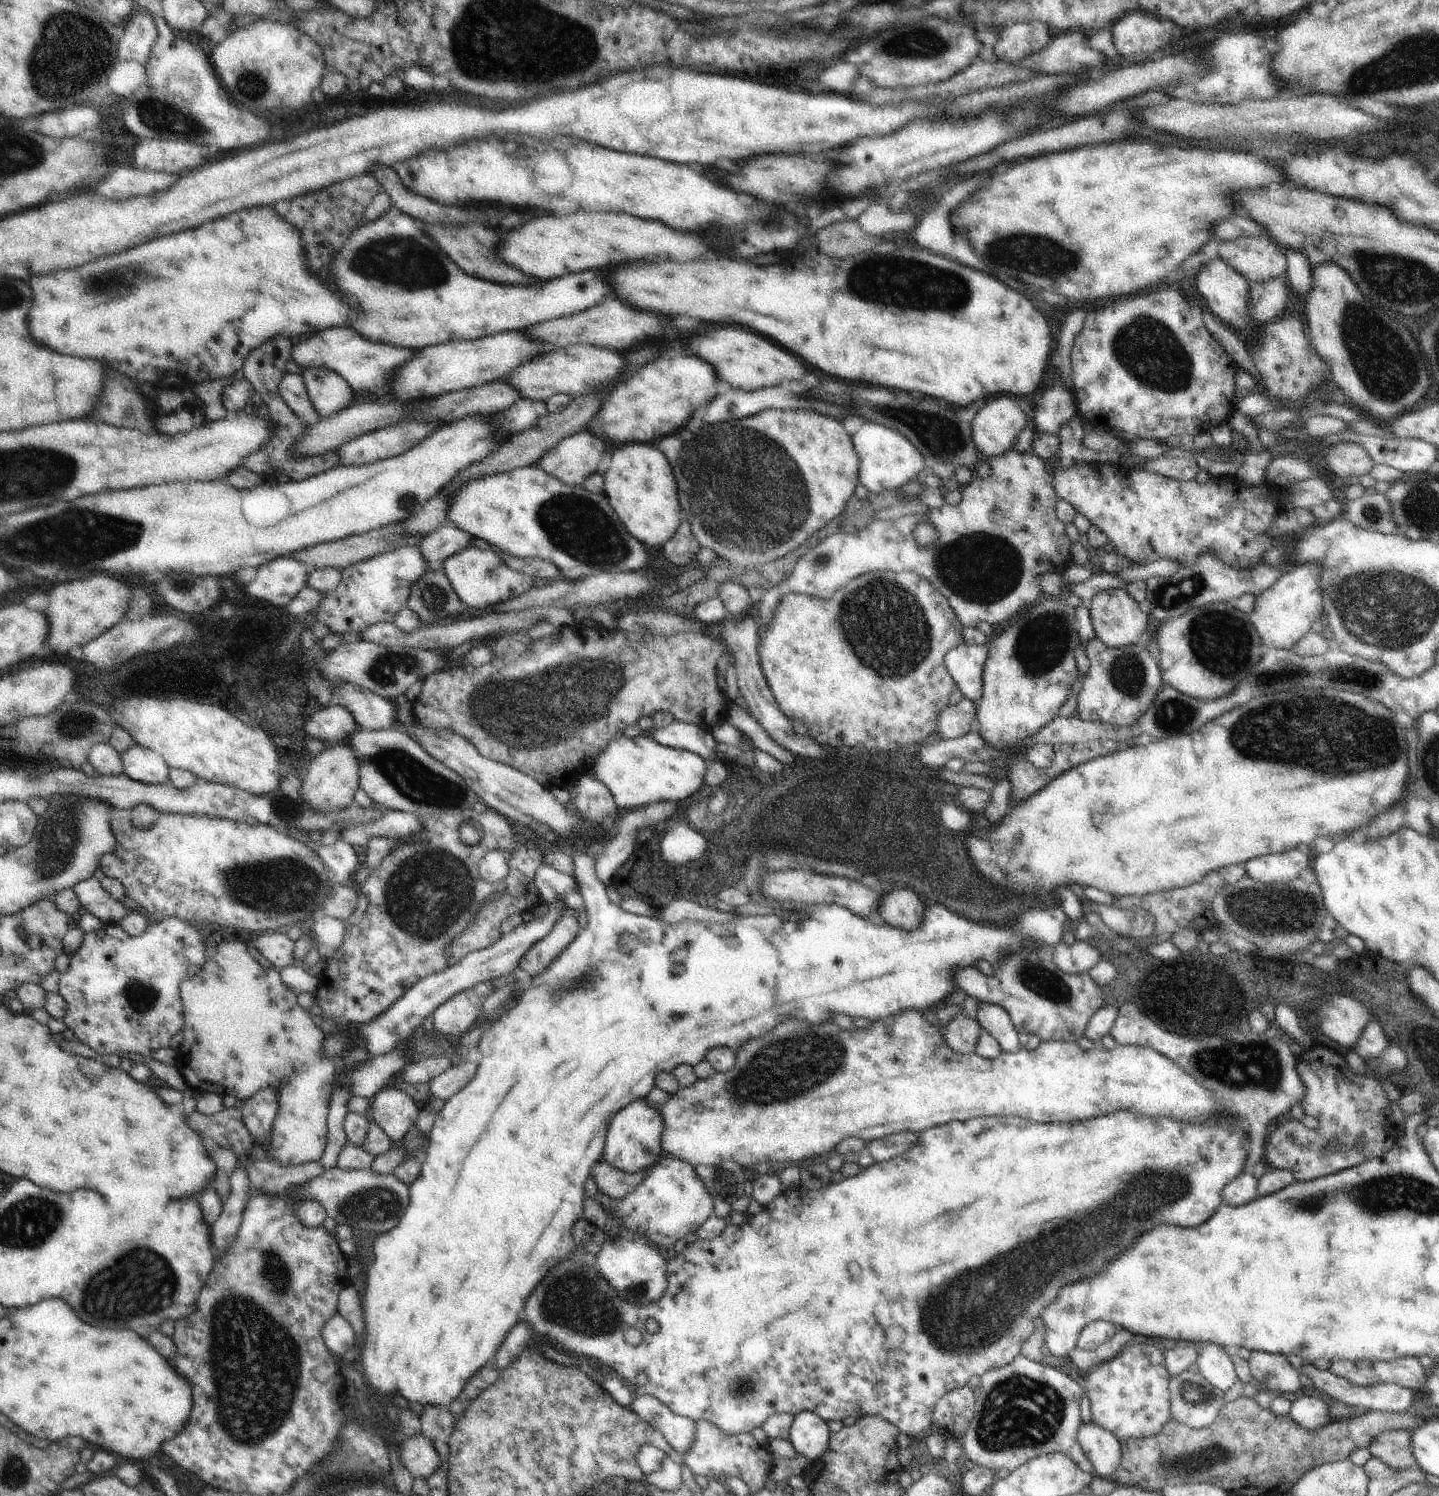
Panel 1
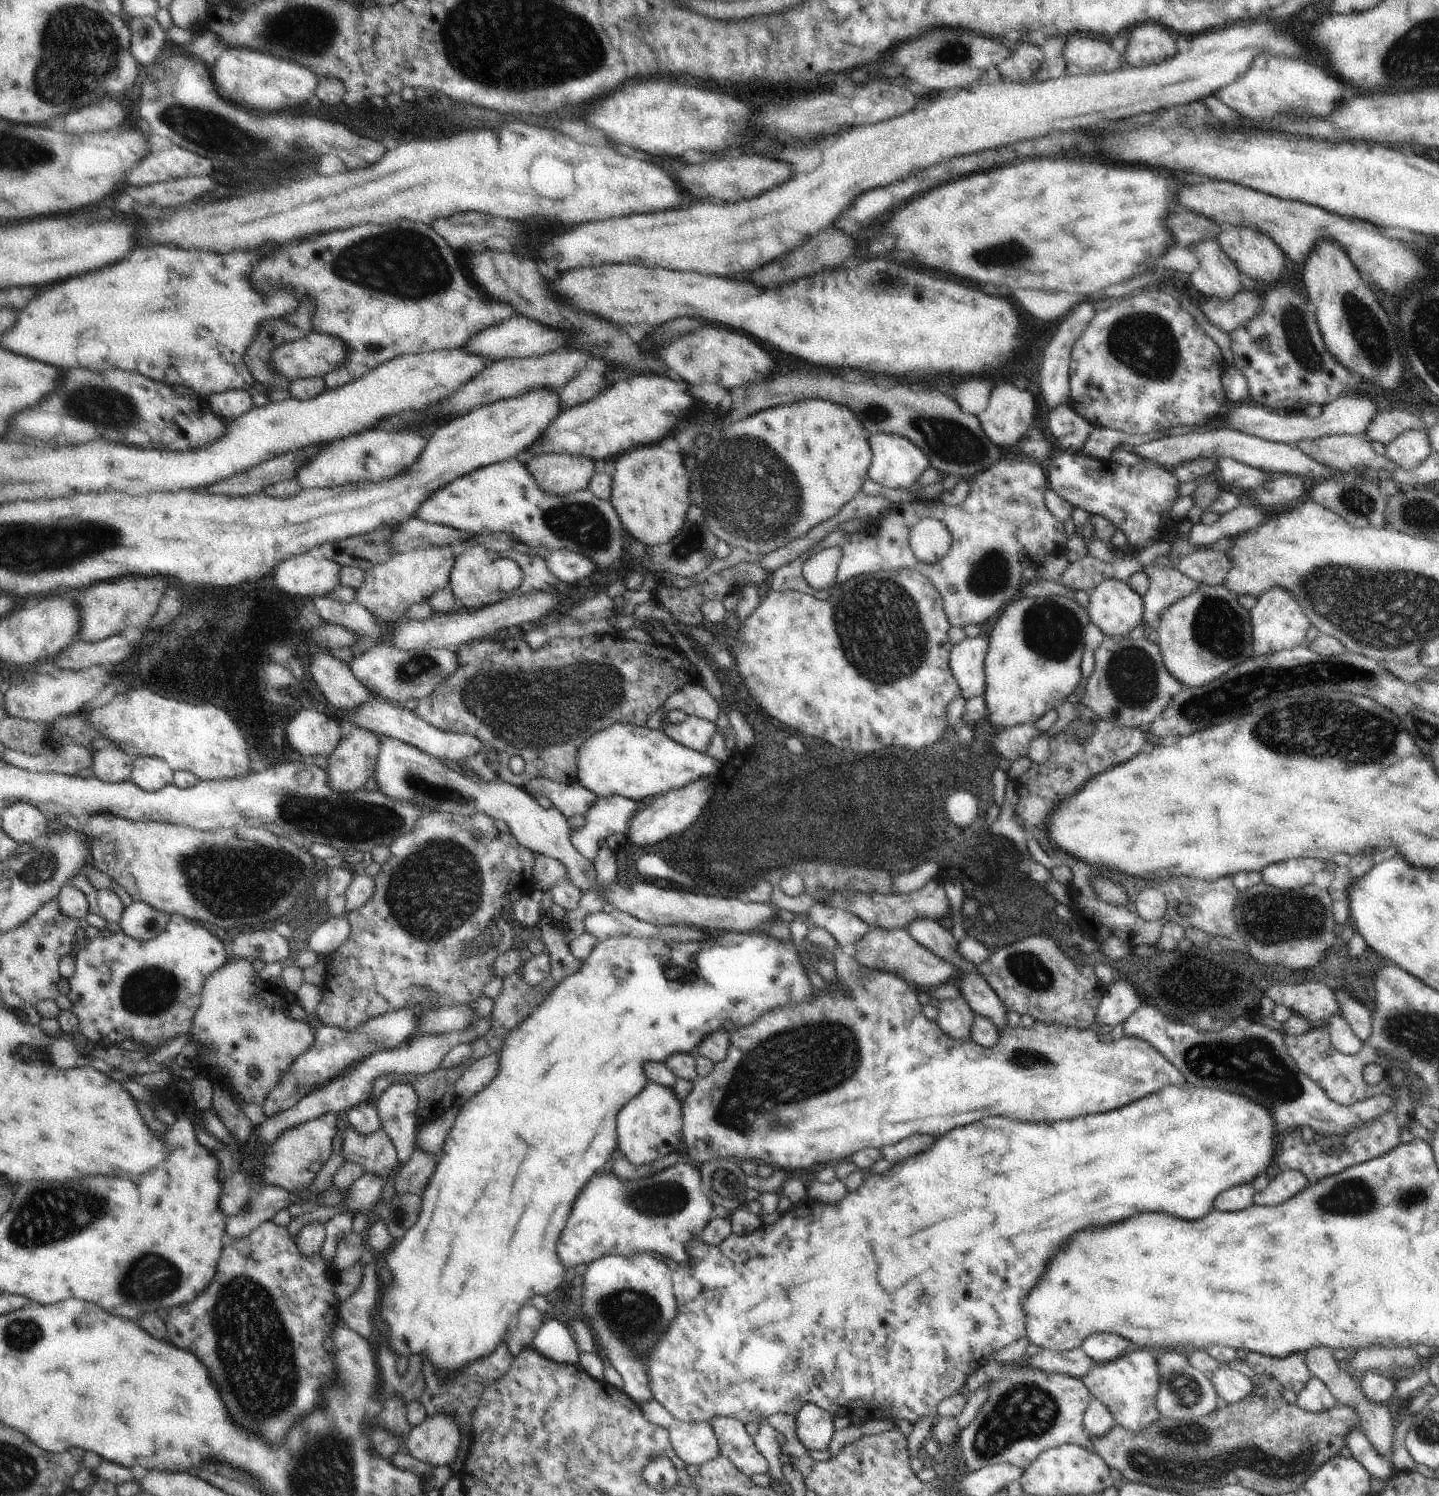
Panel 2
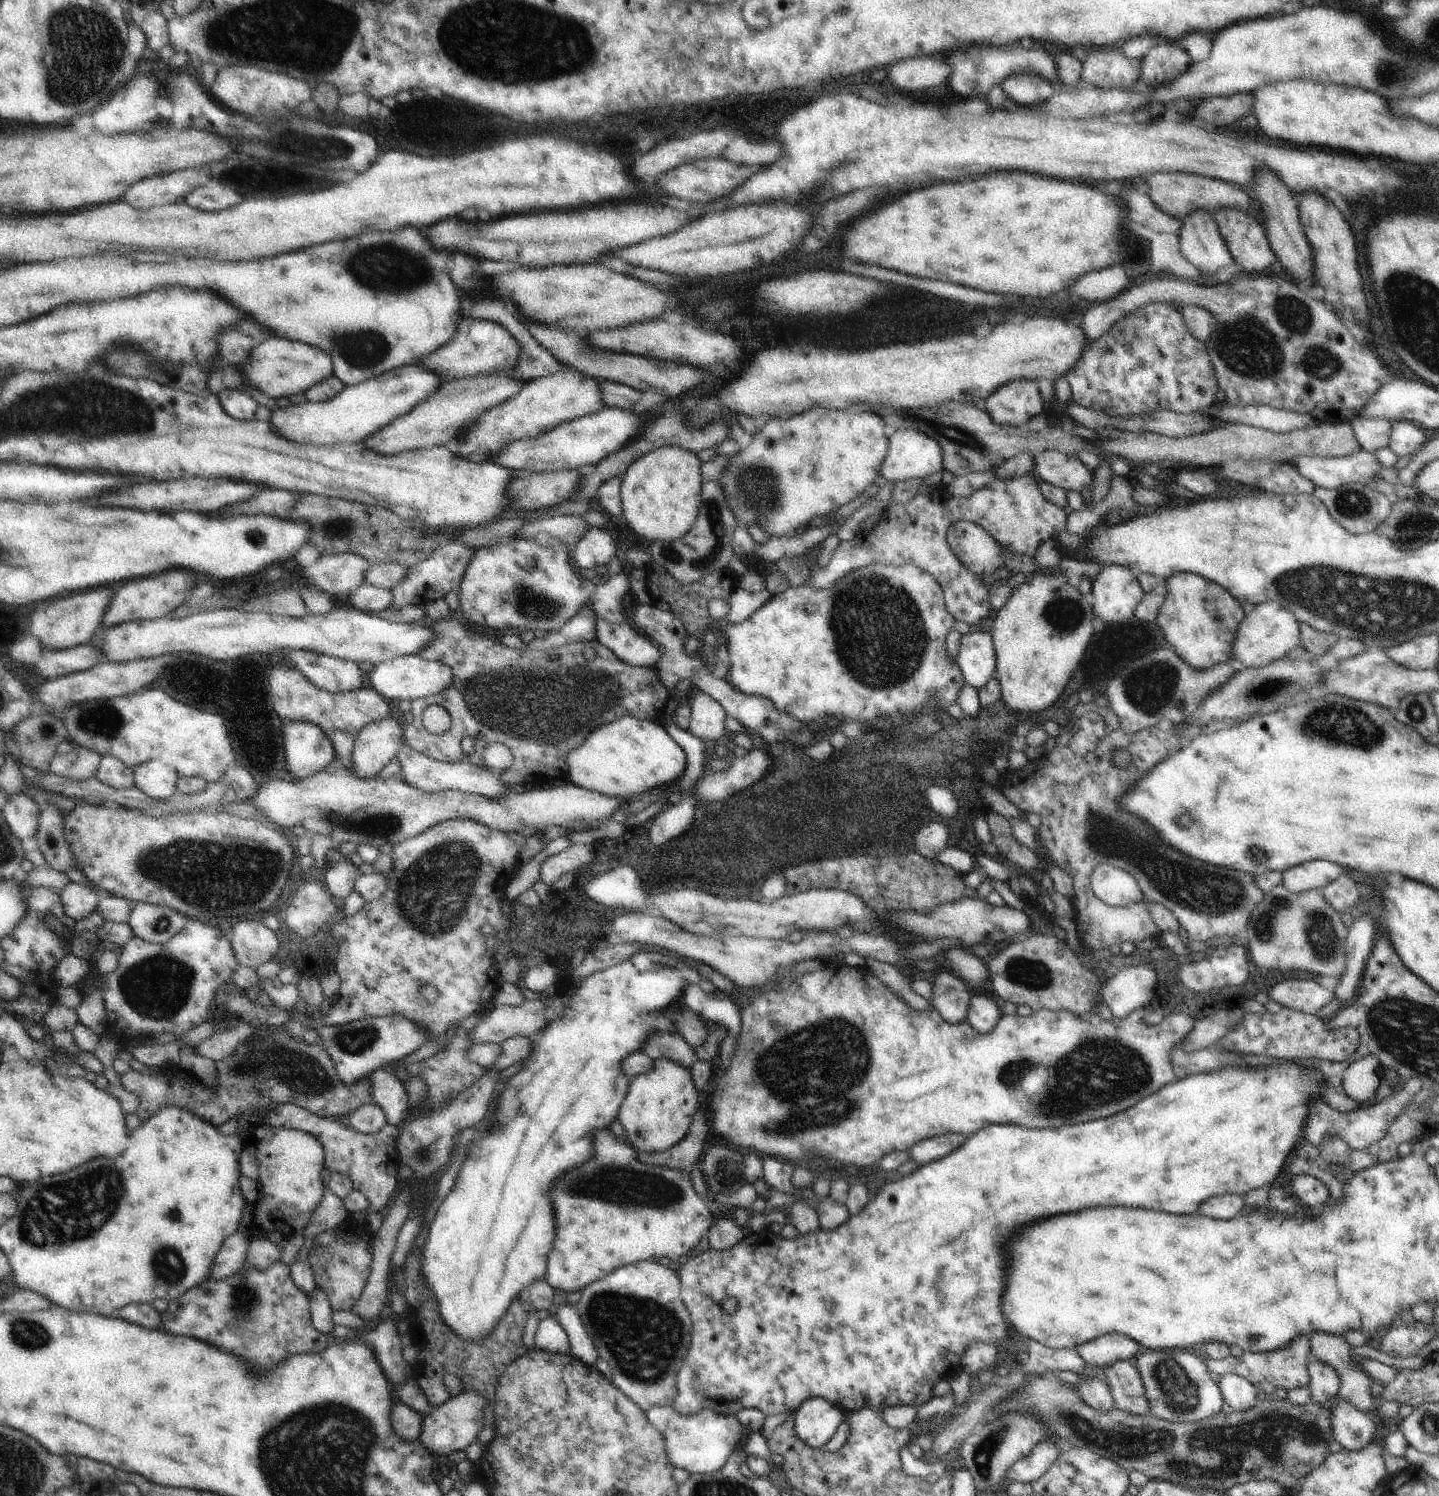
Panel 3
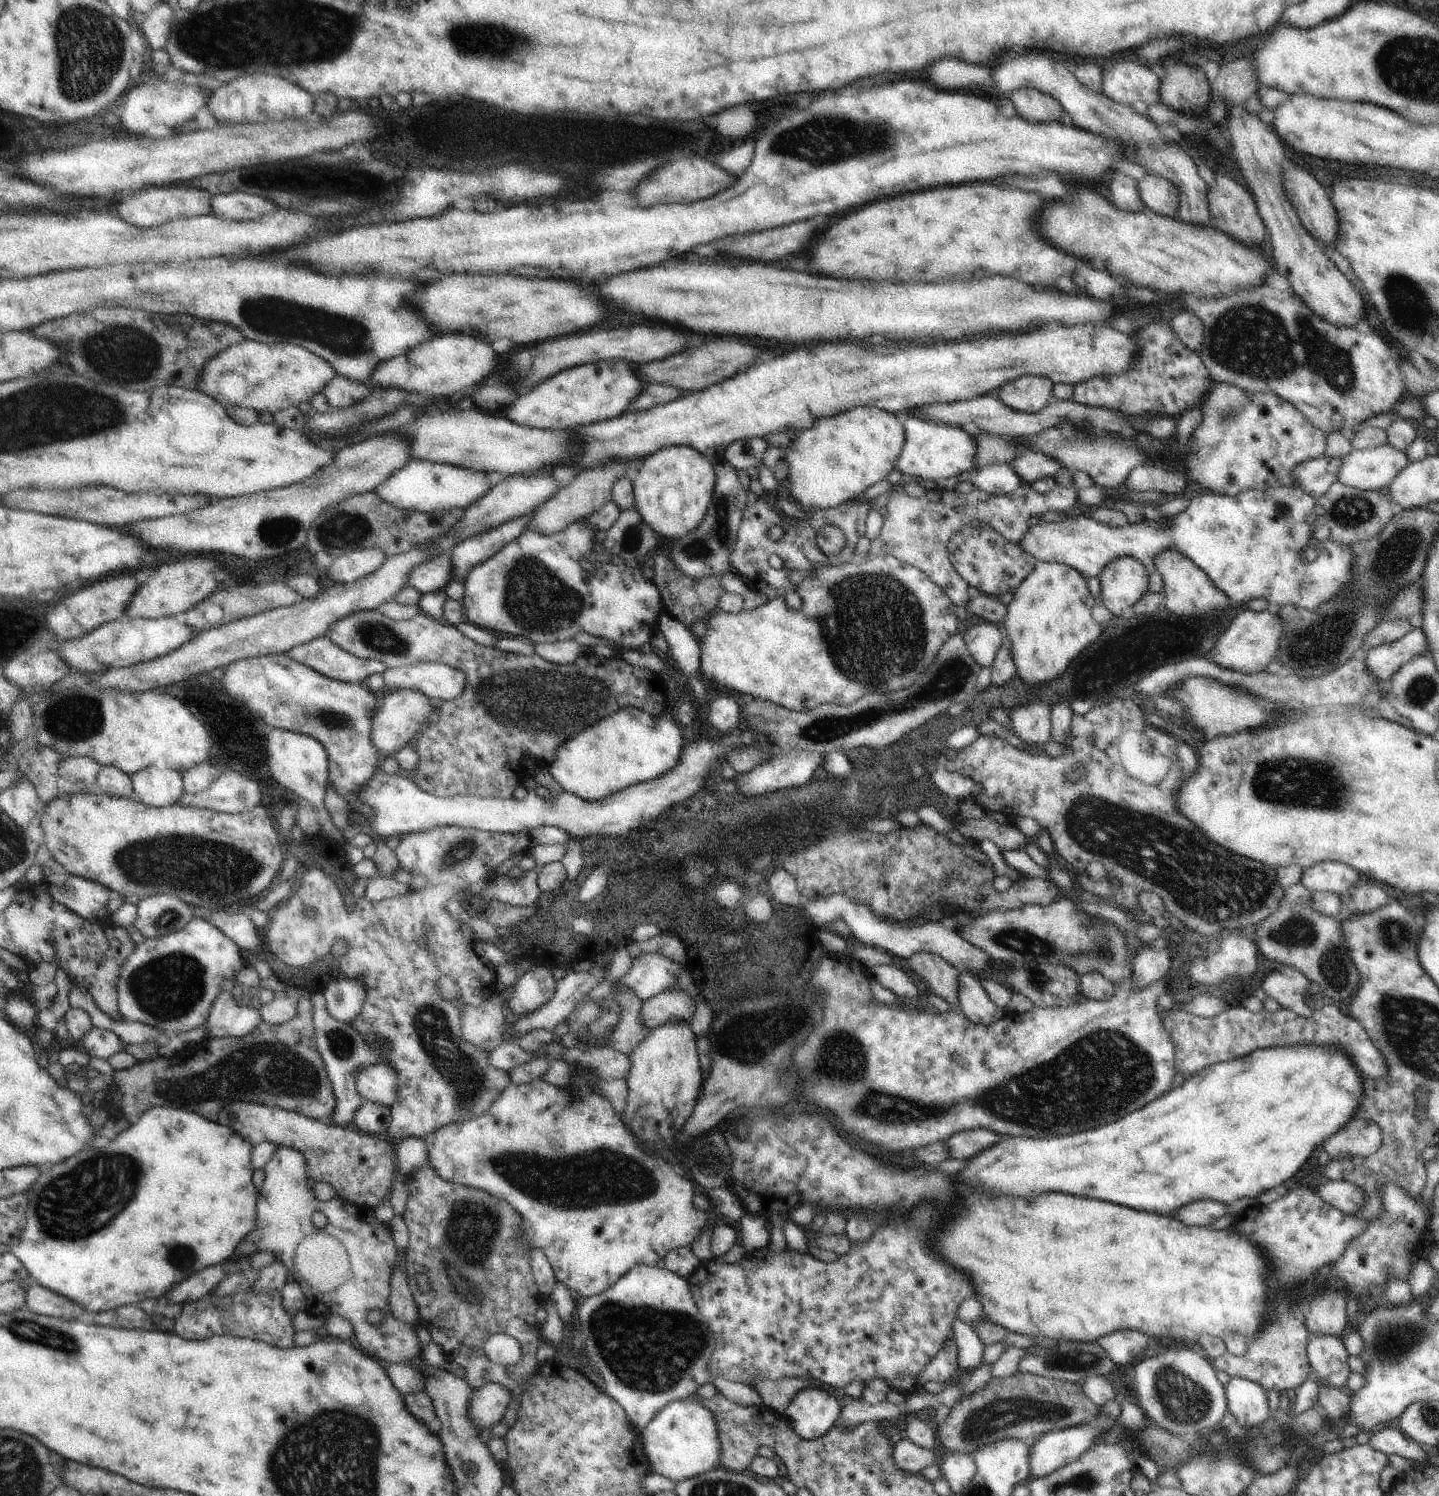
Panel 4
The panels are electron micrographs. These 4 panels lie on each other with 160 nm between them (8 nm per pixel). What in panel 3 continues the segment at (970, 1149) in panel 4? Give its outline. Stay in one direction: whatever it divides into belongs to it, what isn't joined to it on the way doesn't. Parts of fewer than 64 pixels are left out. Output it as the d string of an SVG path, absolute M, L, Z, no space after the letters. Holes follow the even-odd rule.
M946 1134L946 1136L936 1136L920 1142L918 1146L912 1148L912 1160L920 1164L928 1164L940 1158L946 1158L952 1154L952 1150L958 1150L968 1138L962 1134Z

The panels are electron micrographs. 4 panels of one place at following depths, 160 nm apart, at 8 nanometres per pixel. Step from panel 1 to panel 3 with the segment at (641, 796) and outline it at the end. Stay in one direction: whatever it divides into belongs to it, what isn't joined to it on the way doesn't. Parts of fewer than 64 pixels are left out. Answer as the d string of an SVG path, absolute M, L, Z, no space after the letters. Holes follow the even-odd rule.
M630 715L598 727L580 746L566 755L565 761L568 765L568 782L628 800L680 780L687 770L687 754L660 722Z

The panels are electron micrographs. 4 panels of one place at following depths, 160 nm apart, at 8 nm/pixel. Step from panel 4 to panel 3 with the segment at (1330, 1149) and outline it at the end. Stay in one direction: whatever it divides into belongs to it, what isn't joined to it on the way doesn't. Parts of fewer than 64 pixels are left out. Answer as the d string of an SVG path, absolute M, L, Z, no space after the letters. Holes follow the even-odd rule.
M1410 1079L1406 1082L1403 1090L1392 1094L1391 1096L1398 1096L1399 1099L1395 1101L1387 1101L1387 1103L1376 1103L1371 1107L1358 1109L1351 1113L1341 1113L1334 1110L1328 1103L1325 1103L1322 1098L1314 1103L1311 1103L1311 1113L1309 1114L1309 1121L1305 1128L1305 1146L1307 1151L1315 1151L1320 1148L1322 1144L1326 1144L1332 1138L1340 1138L1344 1140L1353 1151L1361 1151L1362 1148L1368 1148L1375 1142L1378 1142L1388 1130L1388 1127L1394 1122L1396 1111L1401 1105L1403 1099L1408 1096L1415 1095L1421 1087L1420 1079Z

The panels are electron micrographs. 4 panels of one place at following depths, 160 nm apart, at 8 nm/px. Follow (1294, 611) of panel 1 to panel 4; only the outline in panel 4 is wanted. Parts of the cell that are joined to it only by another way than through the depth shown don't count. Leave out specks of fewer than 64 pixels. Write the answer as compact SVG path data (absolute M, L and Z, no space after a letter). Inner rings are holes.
M1270 610L1266 612L1244 612L1238 614L1230 623L1230 626L1221 634L1219 643L1217 643L1210 658L1214 664L1236 670L1243 674L1252 674L1252 672L1262 672L1270 662L1274 661L1278 654L1278 638L1282 634L1282 624L1278 616Z

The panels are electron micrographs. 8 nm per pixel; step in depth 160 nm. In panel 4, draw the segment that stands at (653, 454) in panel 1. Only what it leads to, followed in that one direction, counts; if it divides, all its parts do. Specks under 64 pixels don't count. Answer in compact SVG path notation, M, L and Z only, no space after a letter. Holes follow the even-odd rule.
M685 446L666 448L643 460L633 482L634 507L664 540L681 539L703 523L716 479L714 463L699 450Z

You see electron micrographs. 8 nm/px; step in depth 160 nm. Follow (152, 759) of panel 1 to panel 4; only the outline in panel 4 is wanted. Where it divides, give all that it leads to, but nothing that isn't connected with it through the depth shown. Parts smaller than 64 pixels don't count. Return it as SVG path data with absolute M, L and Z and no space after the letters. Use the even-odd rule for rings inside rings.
M148 766L131 776L135 801L154 807L170 807L182 796L183 776L170 768Z

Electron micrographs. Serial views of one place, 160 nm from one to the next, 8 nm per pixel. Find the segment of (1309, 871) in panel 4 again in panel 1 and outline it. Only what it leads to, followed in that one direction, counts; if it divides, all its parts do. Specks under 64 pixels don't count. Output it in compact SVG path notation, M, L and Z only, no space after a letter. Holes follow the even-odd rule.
M1290 850L1274 856L1260 856L1246 864L1247 874L1255 881L1268 884L1289 883L1300 878L1300 874L1309 868L1310 856L1307 850Z

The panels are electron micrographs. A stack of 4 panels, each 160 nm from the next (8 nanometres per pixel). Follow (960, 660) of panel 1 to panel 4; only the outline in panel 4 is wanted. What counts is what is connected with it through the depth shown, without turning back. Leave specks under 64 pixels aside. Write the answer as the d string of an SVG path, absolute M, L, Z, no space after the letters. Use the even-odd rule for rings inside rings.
M976 624L964 634L966 648L980 668L992 667L1005 635L1002 627L994 624Z

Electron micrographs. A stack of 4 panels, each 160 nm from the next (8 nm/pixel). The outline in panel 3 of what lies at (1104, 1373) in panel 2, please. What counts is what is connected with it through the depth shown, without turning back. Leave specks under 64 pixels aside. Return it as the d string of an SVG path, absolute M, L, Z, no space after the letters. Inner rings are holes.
M1118 1361L1105 1368L1107 1383L1115 1402L1114 1408L1133 1415L1149 1412L1144 1383L1134 1361Z

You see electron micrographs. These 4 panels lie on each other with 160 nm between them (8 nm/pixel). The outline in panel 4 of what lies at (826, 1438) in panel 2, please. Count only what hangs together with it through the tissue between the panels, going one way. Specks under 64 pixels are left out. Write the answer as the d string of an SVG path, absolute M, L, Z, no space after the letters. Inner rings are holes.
M822 1388L800 1390L783 1413L788 1425L797 1436L806 1440L818 1440L837 1423L842 1412L841 1403Z

